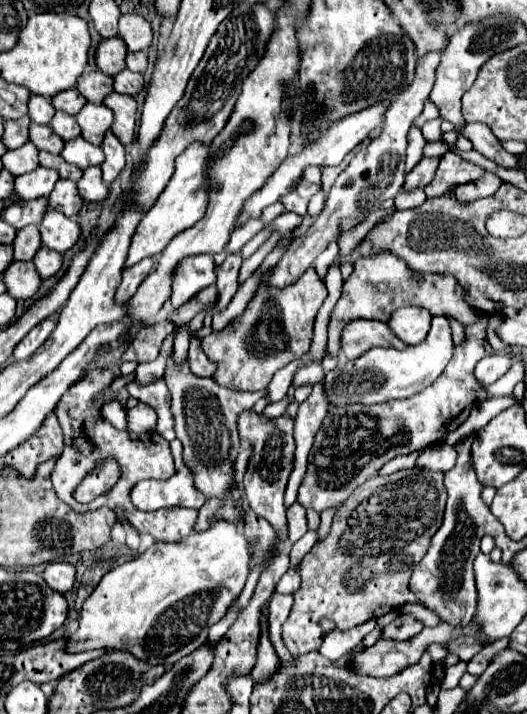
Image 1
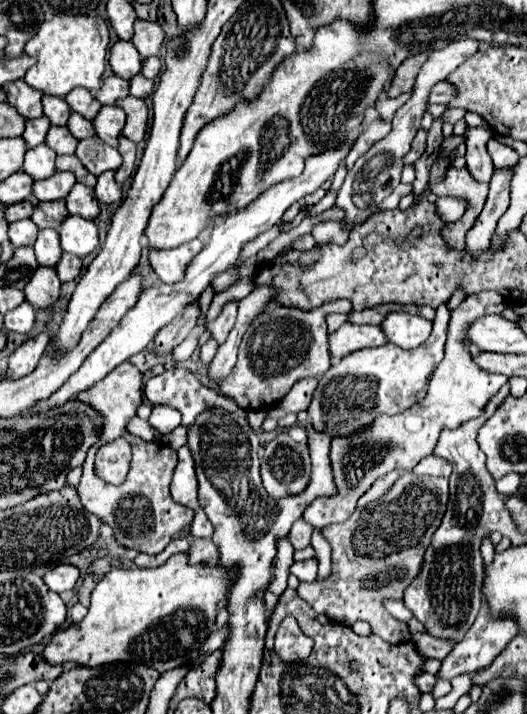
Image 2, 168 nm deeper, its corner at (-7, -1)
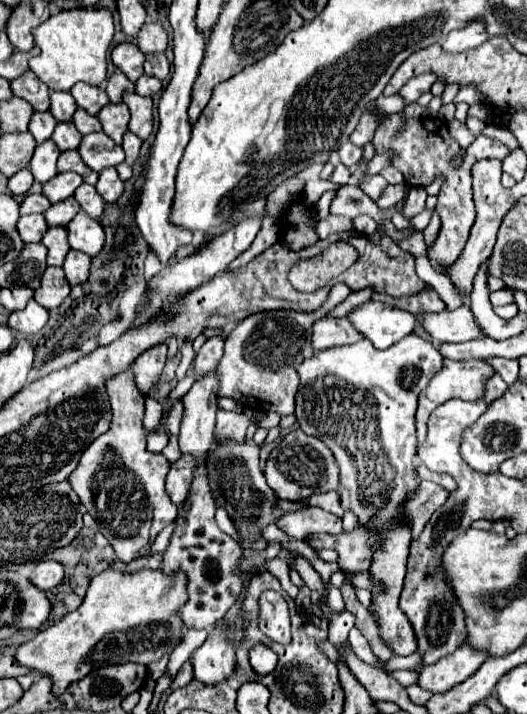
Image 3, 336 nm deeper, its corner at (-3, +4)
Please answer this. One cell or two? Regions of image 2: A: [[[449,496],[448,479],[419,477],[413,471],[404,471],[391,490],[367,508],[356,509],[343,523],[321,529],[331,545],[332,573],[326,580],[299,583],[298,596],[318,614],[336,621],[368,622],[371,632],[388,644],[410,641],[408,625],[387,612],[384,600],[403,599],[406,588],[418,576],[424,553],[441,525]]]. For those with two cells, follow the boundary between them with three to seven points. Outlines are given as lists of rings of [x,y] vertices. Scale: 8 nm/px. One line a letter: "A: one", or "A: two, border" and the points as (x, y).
A: one

